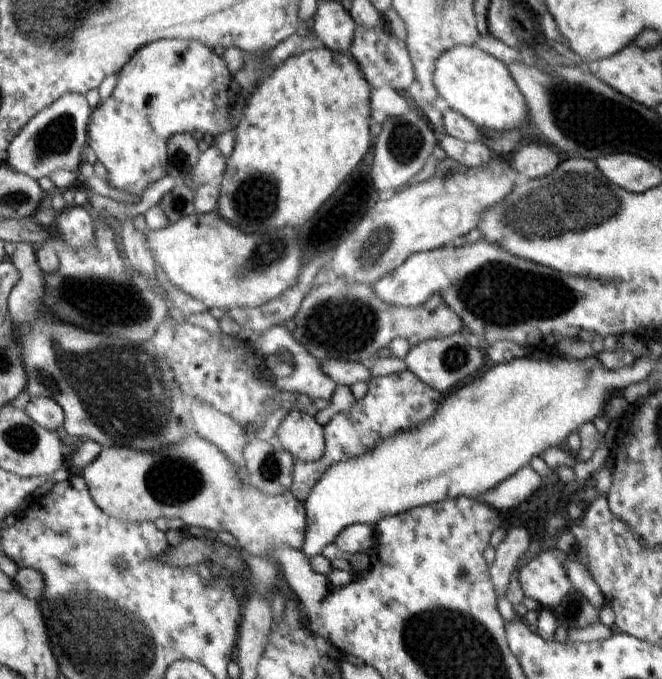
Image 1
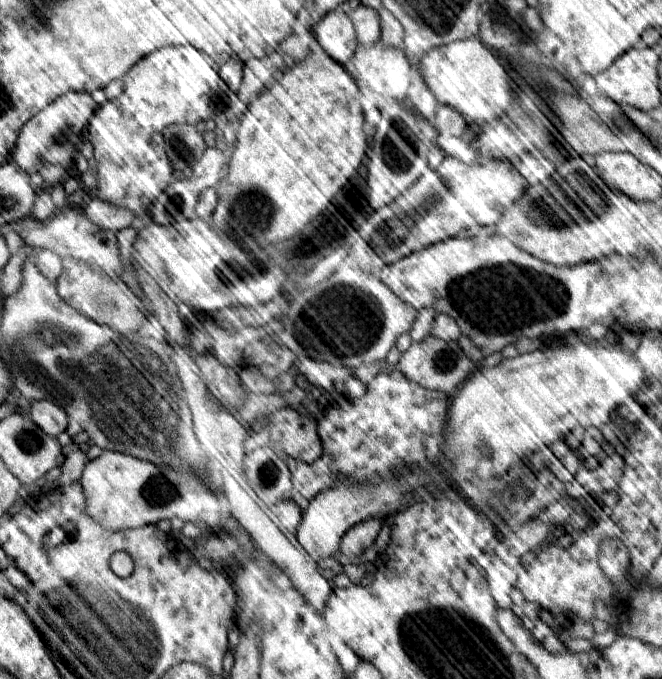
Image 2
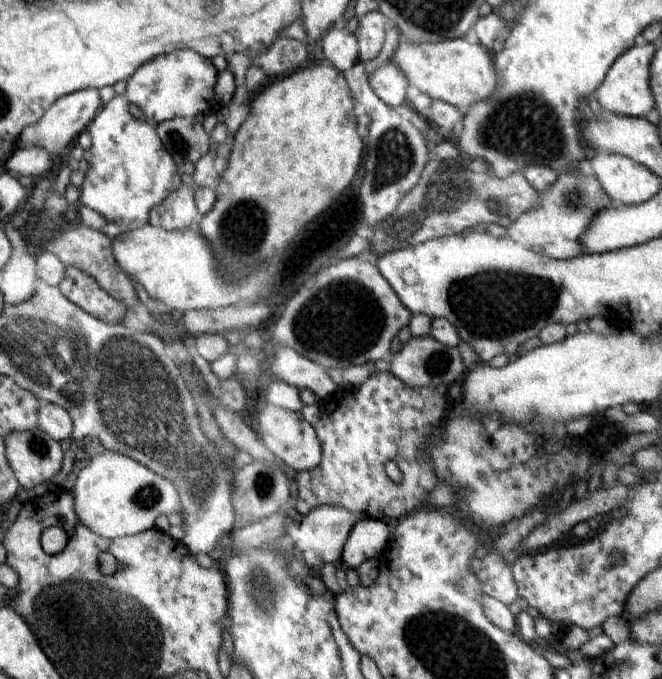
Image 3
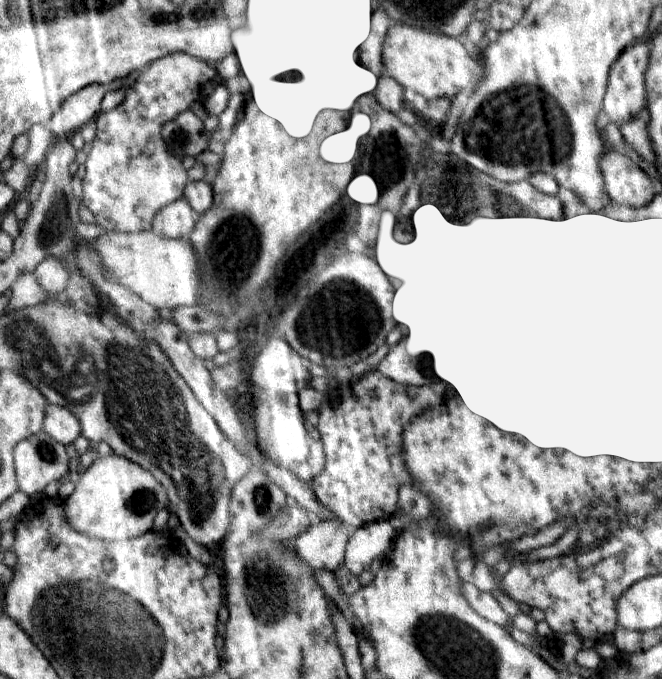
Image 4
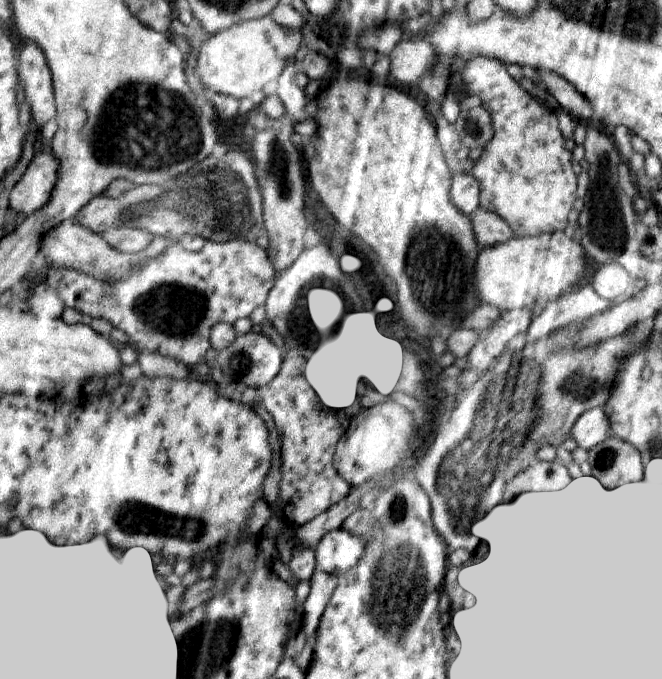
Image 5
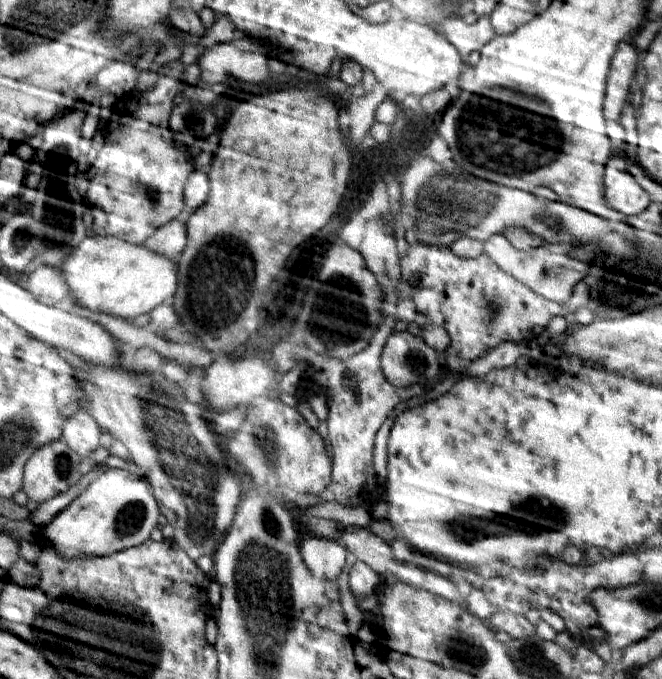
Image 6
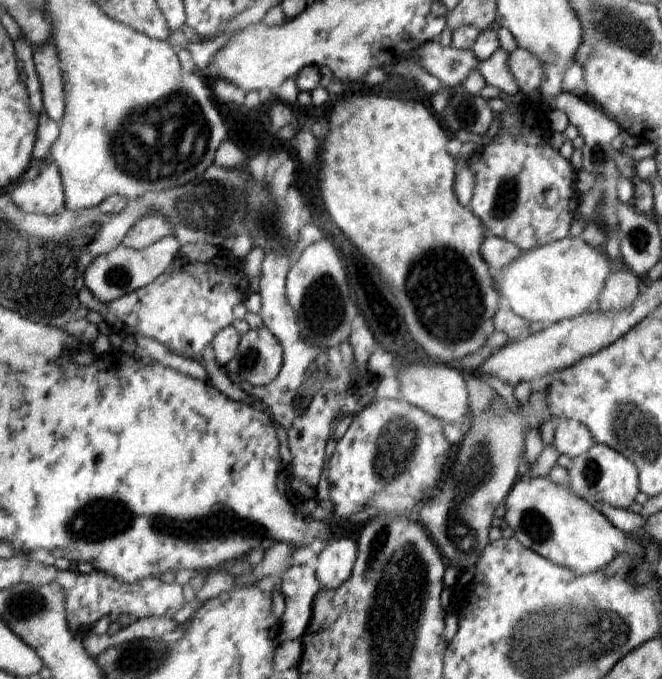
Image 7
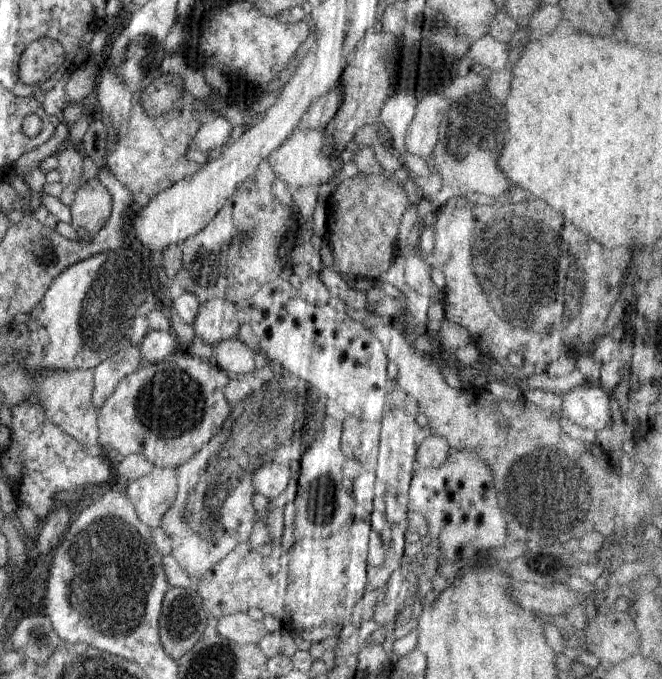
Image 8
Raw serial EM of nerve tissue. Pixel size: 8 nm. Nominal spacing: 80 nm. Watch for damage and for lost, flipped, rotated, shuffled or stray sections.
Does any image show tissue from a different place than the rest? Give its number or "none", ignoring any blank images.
8

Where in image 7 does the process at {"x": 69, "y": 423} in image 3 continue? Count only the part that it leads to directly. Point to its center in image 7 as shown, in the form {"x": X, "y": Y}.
{"x": 570, "y": 438}

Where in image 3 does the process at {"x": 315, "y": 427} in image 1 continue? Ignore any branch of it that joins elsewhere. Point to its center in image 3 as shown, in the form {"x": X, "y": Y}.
{"x": 287, "y": 434}

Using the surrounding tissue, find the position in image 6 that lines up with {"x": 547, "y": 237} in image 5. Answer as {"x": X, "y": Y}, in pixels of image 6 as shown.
{"x": 114, "y": 237}

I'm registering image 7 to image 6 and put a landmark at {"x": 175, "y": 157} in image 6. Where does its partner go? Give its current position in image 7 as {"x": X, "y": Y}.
{"x": 486, "y": 157}

